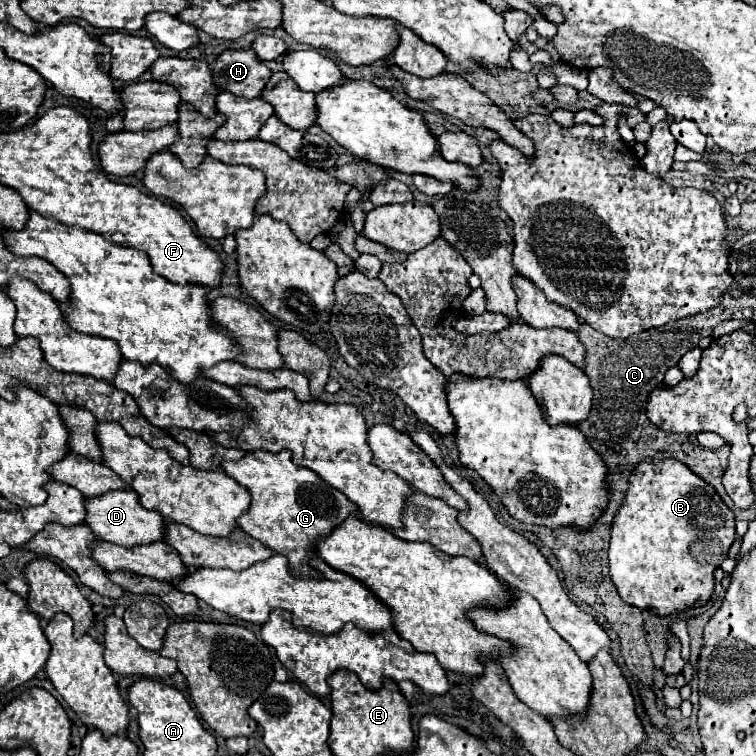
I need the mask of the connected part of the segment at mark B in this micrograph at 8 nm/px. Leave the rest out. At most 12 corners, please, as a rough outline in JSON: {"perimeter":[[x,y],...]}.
{"perimeter":[[675,458],[641,460],[609,544],[623,602],[705,604],[735,514]]}

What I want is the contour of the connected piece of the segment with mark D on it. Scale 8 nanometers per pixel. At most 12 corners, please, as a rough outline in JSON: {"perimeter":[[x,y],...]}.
{"perimeter":[[137,492],[87,498],[85,524],[125,548],[165,540],[167,524]]}

